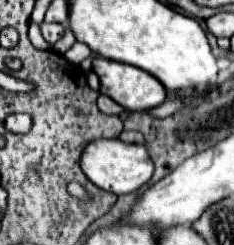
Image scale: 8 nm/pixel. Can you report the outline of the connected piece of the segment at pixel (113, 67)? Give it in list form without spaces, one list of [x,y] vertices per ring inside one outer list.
[[[95,57],[91,69],[99,77],[99,91],[127,111],[153,109],[167,97],[167,89],[161,81],[139,67]]]

